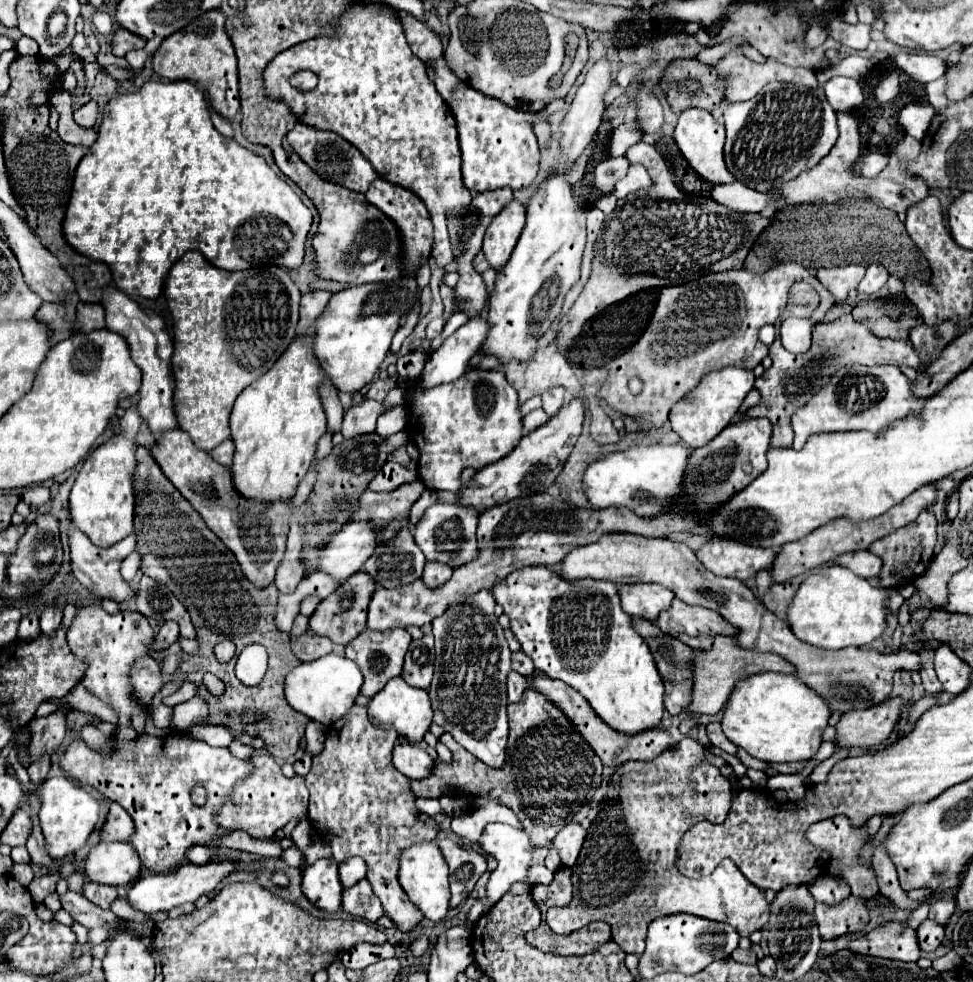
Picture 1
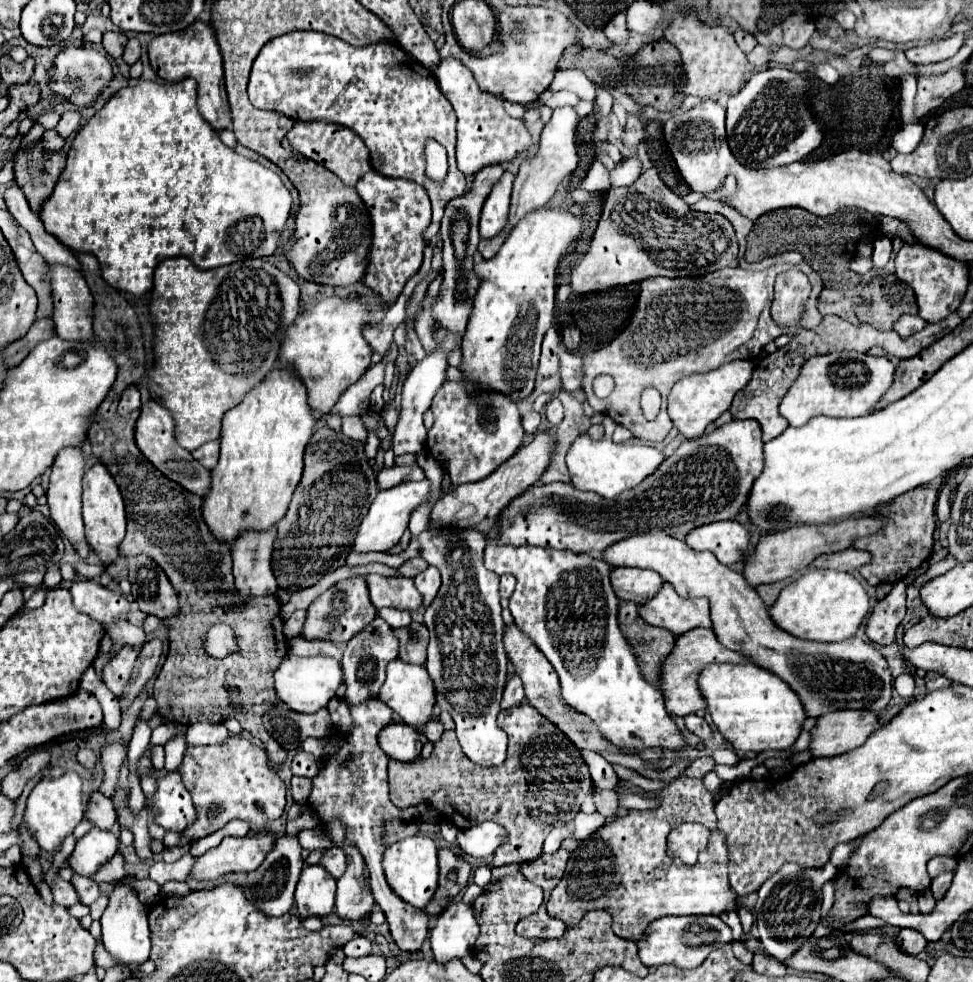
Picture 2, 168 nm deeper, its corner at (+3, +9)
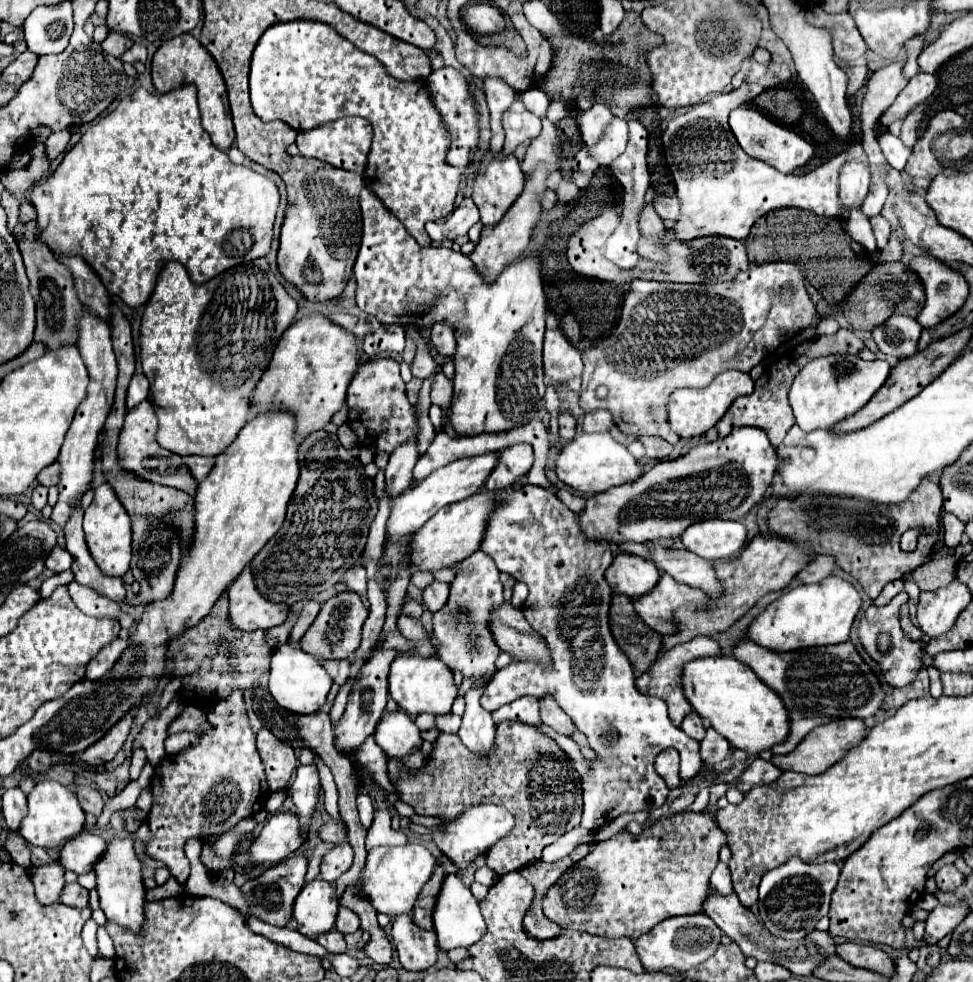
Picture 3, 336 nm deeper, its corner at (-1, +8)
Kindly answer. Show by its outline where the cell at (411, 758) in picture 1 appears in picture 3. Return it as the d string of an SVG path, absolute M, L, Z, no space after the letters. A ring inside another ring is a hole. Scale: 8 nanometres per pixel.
M405 711L385 713L375 729L375 743L387 757L399 759L421 749L421 735L415 721Z

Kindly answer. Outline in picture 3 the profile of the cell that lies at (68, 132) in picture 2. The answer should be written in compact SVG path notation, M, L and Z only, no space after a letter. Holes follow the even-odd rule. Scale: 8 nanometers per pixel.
M59 131L59 133L51 133L45 141L45 155L49 161L55 161L67 147L69 143L69 131Z

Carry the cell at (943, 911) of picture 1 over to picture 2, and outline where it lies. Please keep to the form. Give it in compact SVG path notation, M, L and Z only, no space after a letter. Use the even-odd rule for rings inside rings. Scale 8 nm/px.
M943 872L943 874L939 874L937 878L933 878L933 882L931 882L931 892L933 892L933 898L935 898L935 900L941 900L941 898L945 896L945 892L947 892L949 886L951 886L951 880L953 880L953 874L951 874L951 872Z

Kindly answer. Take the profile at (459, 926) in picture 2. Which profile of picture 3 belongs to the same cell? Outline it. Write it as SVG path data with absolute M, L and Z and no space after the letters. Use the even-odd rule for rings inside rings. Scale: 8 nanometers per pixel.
M455 873L445 877L443 887L437 895L437 903L435 903L435 911L433 911L433 925L435 925L435 933L439 937L439 949L443 949L443 951L449 951L455 947L471 947L485 933L485 921L479 911L479 901L473 897L469 887L465 887Z

